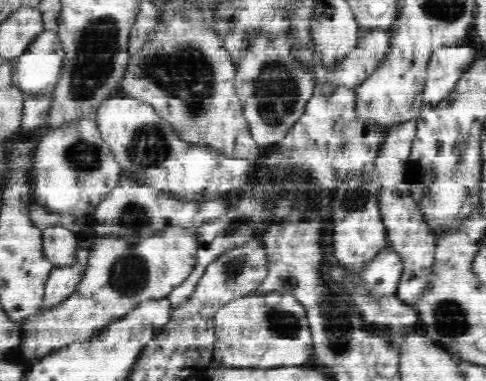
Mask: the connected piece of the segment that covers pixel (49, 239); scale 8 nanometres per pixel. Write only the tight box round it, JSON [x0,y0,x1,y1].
[43,225,80,267]

